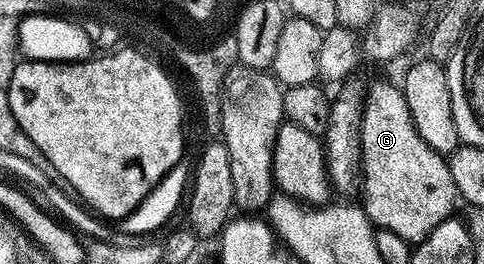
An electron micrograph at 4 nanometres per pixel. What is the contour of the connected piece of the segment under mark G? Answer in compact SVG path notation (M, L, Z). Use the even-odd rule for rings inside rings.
M377 81L363 96L361 107L361 177L359 189L365 192L363 208L370 221L379 229L395 231L395 235L403 235L410 243L420 243L439 227L439 223L450 220L454 216L453 208L459 205L459 194L455 187L455 179L451 179L448 160L435 152L415 131L415 123L411 119L411 111L407 107L402 86L392 85L389 81Z

